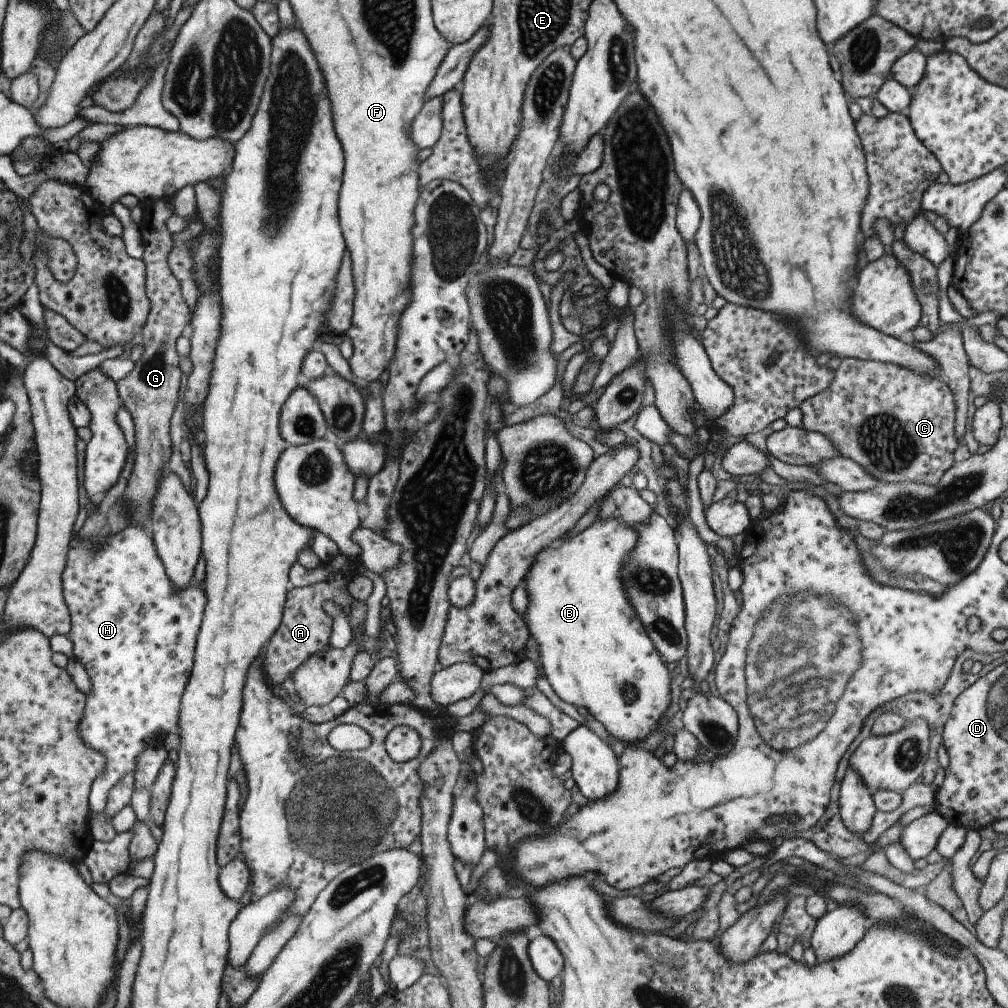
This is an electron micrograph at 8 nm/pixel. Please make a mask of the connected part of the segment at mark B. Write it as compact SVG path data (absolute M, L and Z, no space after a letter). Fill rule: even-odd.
M607 519L606 521L595 521L591 523L583 532L571 535L559 546L558 548L544 548L540 550L530 566L528 573L524 576L526 591L528 594L528 605L523 616L523 620L526 622L529 637L531 637L538 646L538 658L543 667L543 677L546 678L548 684L550 684L553 692L561 700L573 704L573 706L584 706L588 713L613 736L623 740L627 746L629 744L639 745L649 733L653 733L658 728L658 724L661 724L661 720L664 720L663 712L667 710L669 706L669 680L671 679L671 672L665 666L660 654L655 650L651 639L647 636L646 630L639 622L633 608L627 604L628 600L625 598L622 590L622 584L619 578L619 569L622 562L626 557L626 554L634 549L636 543L636 531L629 525L625 525L615 519Z

